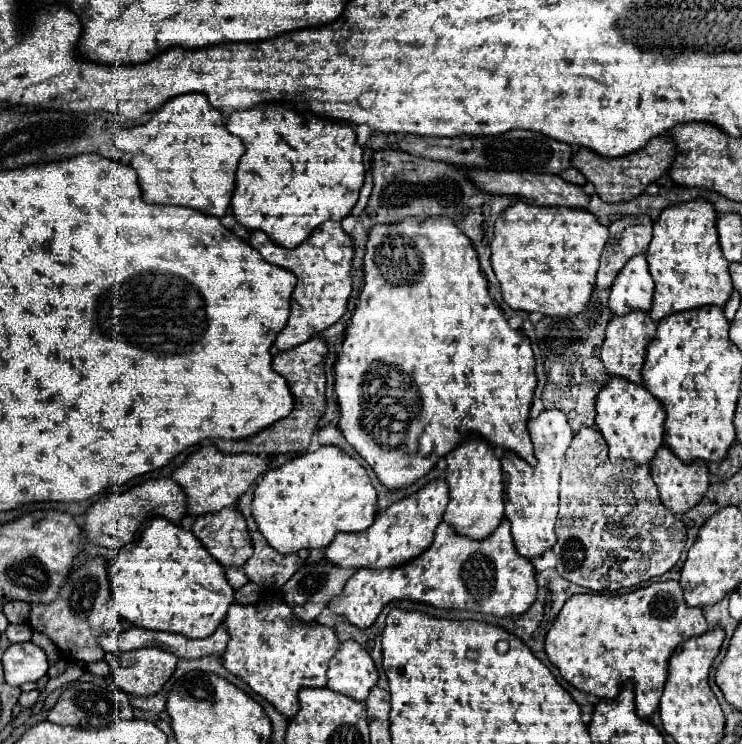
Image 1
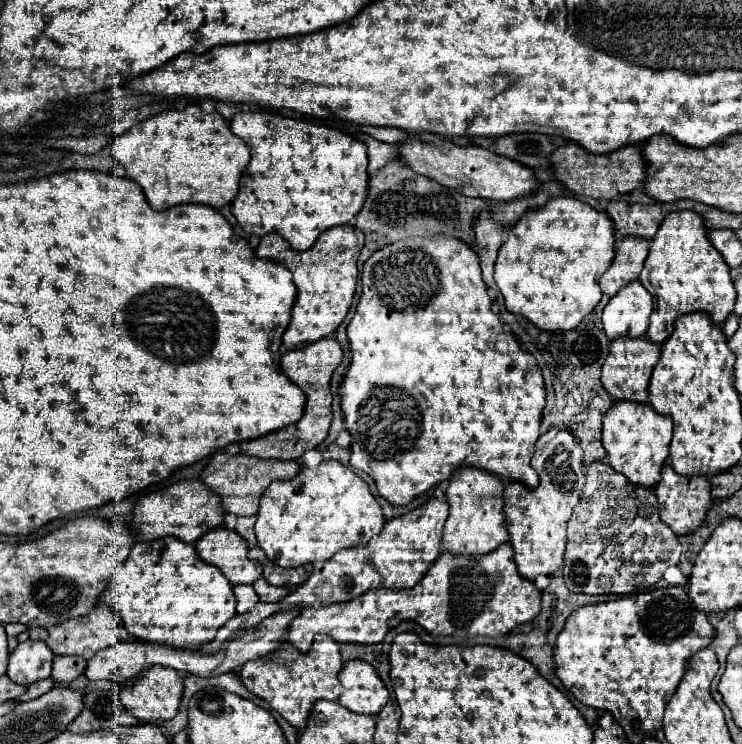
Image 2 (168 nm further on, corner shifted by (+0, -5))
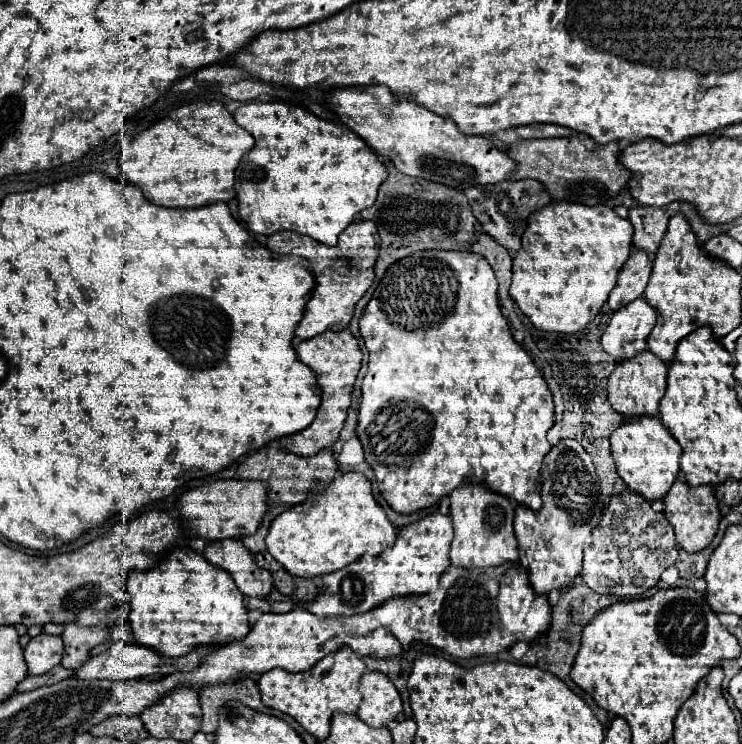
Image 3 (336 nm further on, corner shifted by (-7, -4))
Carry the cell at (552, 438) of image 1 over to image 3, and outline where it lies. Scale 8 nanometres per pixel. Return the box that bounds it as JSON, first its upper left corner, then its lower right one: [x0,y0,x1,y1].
[515,440,603,596]

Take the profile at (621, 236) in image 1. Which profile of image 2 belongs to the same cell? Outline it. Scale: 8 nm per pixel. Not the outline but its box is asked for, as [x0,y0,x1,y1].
[600,237,650,297]

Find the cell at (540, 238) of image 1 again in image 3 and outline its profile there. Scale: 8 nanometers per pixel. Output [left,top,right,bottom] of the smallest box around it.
[511,202,633,334]

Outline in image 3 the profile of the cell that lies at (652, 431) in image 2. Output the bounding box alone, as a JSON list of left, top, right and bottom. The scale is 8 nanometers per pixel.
[611,418,681,500]

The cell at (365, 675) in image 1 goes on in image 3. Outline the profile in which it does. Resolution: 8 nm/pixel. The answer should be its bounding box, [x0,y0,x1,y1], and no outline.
[357,672,403,728]

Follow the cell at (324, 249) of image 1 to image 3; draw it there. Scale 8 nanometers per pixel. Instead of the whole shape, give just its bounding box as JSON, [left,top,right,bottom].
[267,220,379,340]

